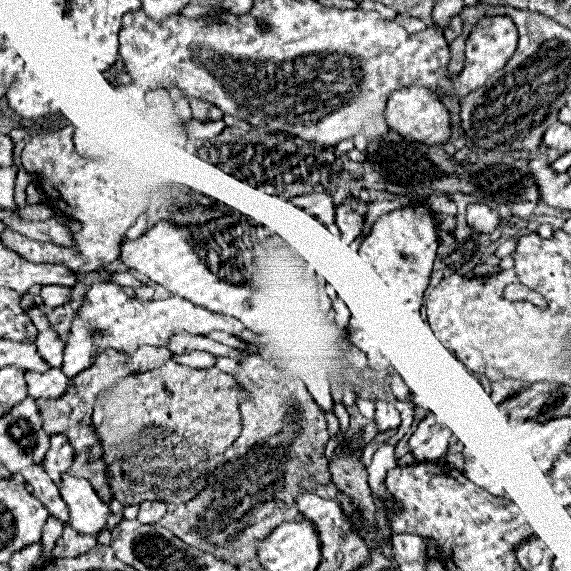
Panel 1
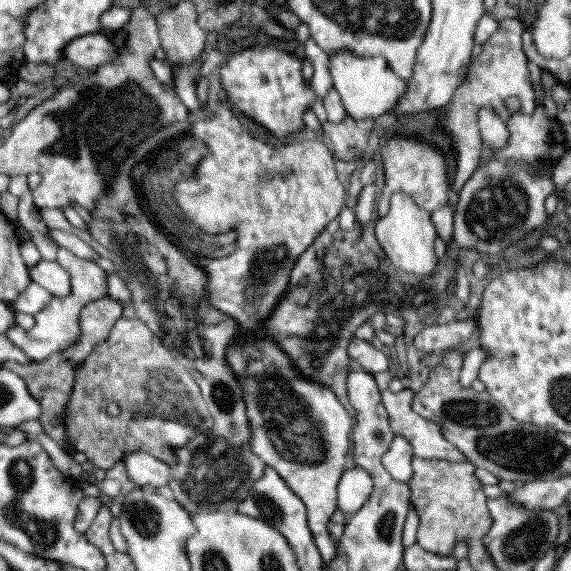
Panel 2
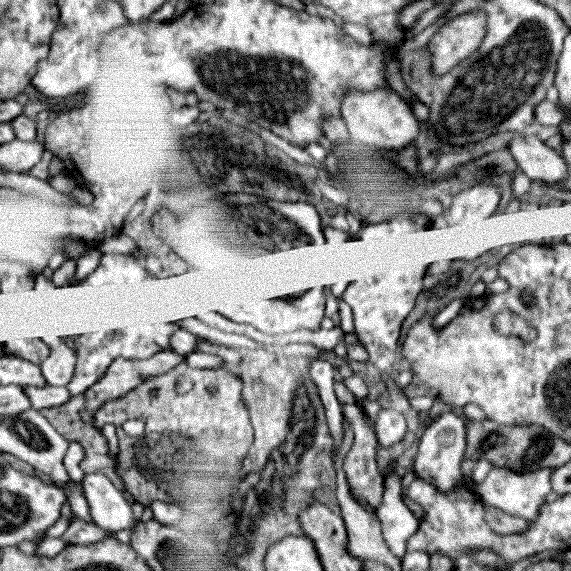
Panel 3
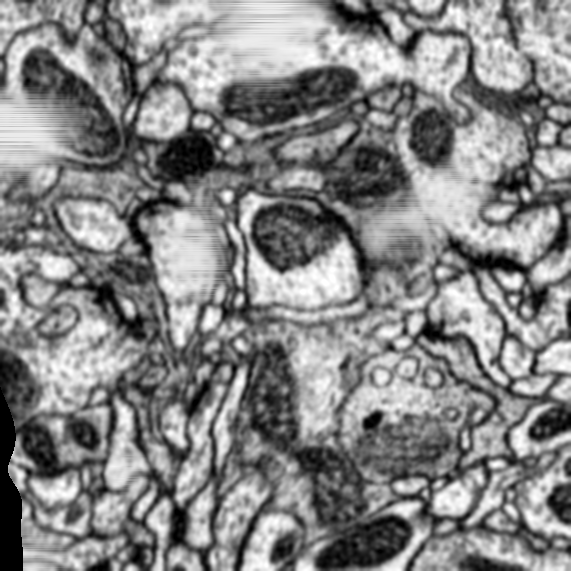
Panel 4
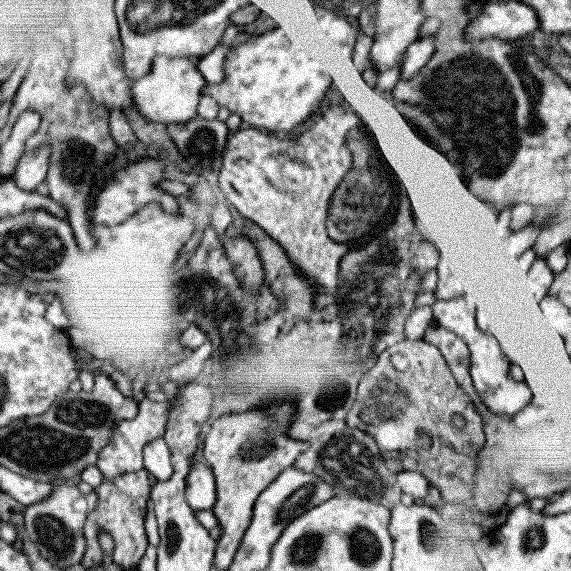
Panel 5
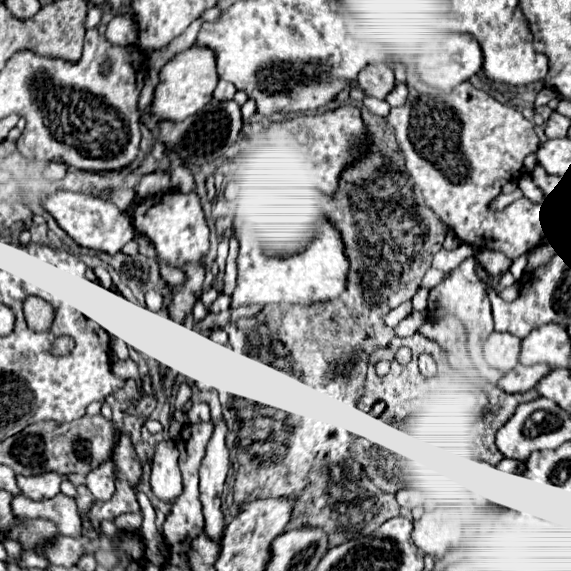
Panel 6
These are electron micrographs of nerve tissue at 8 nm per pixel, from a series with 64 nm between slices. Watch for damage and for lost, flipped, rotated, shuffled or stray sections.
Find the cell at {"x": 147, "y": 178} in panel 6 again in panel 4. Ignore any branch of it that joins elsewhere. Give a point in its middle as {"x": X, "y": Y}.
{"x": 147, "y": 195}

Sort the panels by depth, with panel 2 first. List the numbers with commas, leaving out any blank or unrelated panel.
2, 5, 6, 4, 3, 1

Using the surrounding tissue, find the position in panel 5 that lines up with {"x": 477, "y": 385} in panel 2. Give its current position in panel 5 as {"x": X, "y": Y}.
{"x": 74, "y": 384}

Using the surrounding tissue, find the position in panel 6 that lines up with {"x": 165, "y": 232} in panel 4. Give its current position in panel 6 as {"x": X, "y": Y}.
{"x": 167, "y": 228}

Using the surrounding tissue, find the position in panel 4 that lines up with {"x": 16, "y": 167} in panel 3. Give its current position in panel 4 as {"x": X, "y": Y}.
{"x": 557, "y": 176}

